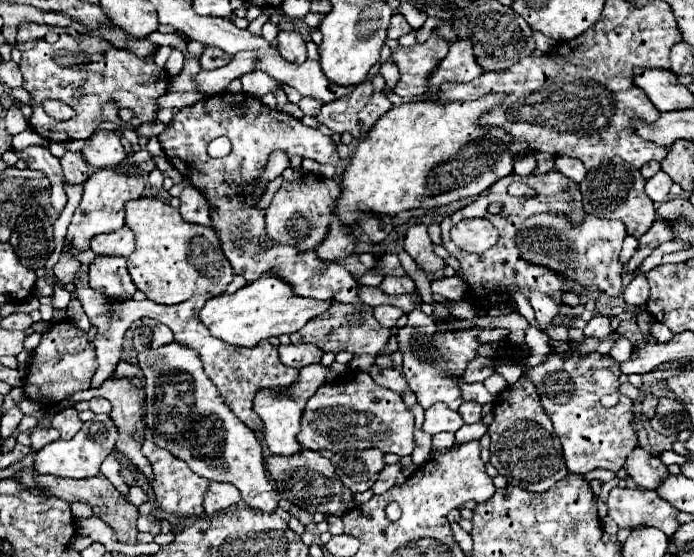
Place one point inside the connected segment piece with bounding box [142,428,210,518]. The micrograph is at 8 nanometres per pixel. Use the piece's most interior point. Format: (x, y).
(179, 491)

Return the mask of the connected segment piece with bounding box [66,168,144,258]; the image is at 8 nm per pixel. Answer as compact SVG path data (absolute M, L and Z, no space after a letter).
M100 168L96 172L90 174L90 178L84 182L84 196L80 206L76 208L72 222L68 226L68 240L70 240L70 250L68 254L72 258L76 258L80 252L90 248L90 240L98 234L108 234L108 232L116 232L118 228L124 226L124 202L132 200L132 198L140 198L144 190L144 180L140 178L140 174L136 174L134 170L128 174L116 172L114 168Z

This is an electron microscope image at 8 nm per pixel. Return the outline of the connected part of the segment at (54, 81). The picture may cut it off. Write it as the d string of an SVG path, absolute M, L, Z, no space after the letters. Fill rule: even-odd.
M26 22L22 24L22 30L18 28L16 38L16 48L22 52L22 60L18 66L24 76L24 88L30 92L34 100L30 124L42 138L52 142L88 138L98 128L100 122L120 124L118 108L130 108L134 116L142 122L156 120L158 98L166 92L168 74L154 62L154 54L140 58L132 50L116 48L110 42L90 34L80 34L80 40L62 34L62 40L54 44L48 44L44 36L46 32L44 34L36 32L36 24ZM76 88L84 90L82 98L74 96ZM48 98L72 106L76 112L74 118L66 122L50 118L42 108L42 100ZM110 100L114 100L116 104L108 104Z

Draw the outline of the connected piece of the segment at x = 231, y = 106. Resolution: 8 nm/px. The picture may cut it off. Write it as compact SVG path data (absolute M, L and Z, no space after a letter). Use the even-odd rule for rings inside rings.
M242 92L208 96L194 106L182 108L158 136L158 142L172 166L182 176L186 176L208 200L212 228L220 238L222 250L230 260L234 272L244 276L246 282L256 280L264 272L272 272L288 280L288 284L292 284L292 288L300 296L336 300L344 304L362 304L362 300L358 298L358 284L348 270L344 270L338 262L322 262L316 252L298 254L292 246L272 244L264 230L264 212L256 210L252 204L244 204L240 198L242 186L260 176L268 162L268 156L274 150L284 150L290 156L294 156L292 152L300 152L302 158L312 158L318 164L336 166L340 158L330 136L320 134L316 128L304 126L298 118L286 112L270 110L258 98L246 96ZM218 136L230 138L232 152L224 158L210 158L206 152L208 142Z

